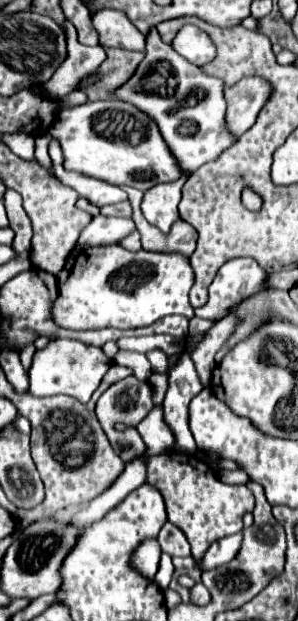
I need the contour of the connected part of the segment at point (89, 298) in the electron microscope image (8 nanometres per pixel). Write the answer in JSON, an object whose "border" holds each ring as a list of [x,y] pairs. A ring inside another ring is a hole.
{"border":[[[90,247],[76,257],[76,265],[60,293],[52,303],[52,319],[66,329],[136,329],[152,325],[166,315],[194,317],[188,301],[188,291],[194,283],[194,273],[186,257],[178,253],[132,253],[124,247]],[[94,325],[94,327],[68,327]]]}

